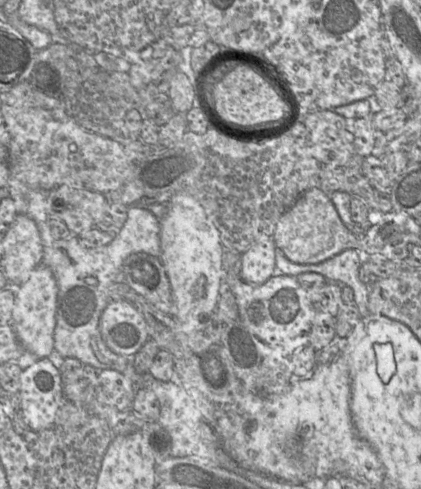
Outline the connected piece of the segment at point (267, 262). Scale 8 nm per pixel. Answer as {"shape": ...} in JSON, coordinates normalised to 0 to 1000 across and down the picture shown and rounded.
{"shape":[[[648,489],[618,491],[570,524],[570,566],[599,583],[632,577],[656,552]]]}

